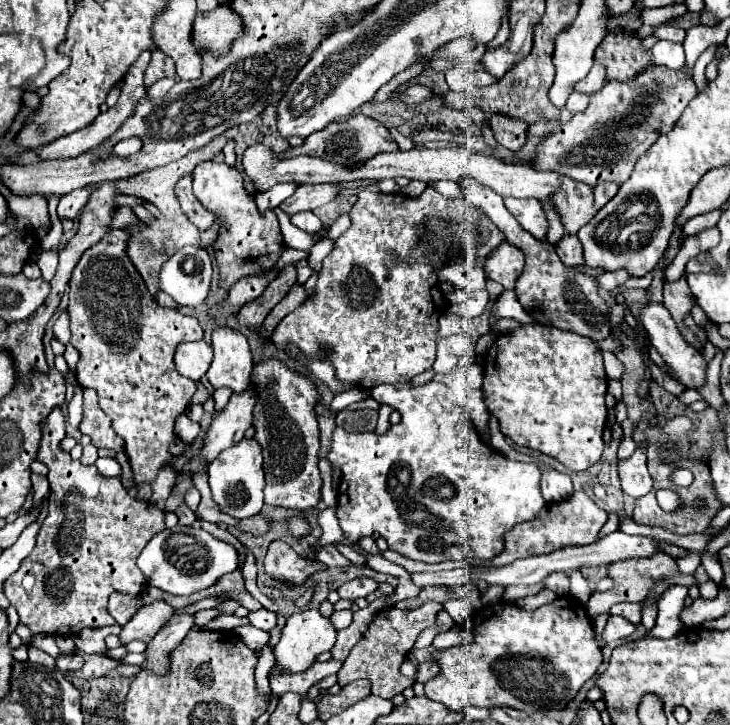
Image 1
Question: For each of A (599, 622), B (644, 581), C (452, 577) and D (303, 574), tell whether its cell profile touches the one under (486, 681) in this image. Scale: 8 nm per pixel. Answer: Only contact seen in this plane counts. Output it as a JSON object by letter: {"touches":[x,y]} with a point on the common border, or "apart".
{"A":{"touches":[594,634]},"B":{"touches":[586,611]},"C":"apart","D":"apart"}

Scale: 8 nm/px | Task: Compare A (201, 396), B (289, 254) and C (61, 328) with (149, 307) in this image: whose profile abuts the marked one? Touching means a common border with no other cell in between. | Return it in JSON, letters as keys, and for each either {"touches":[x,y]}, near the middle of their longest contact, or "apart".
{"A":{"touches":[193,393]},"B":"apart","C":{"touches":[69,325]}}

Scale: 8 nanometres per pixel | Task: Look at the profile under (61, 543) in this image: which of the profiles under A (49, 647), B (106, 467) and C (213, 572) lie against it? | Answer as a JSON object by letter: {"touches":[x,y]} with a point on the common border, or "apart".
{"A":{"touches":[44,634]},"B":{"touches":[101,474]},"C":{"touches":[140,553]}}

